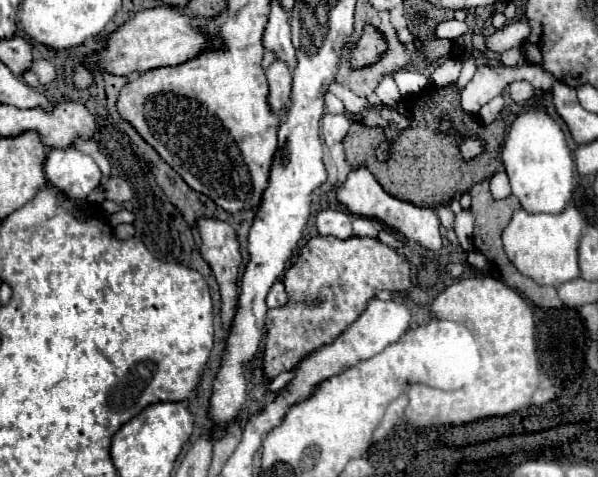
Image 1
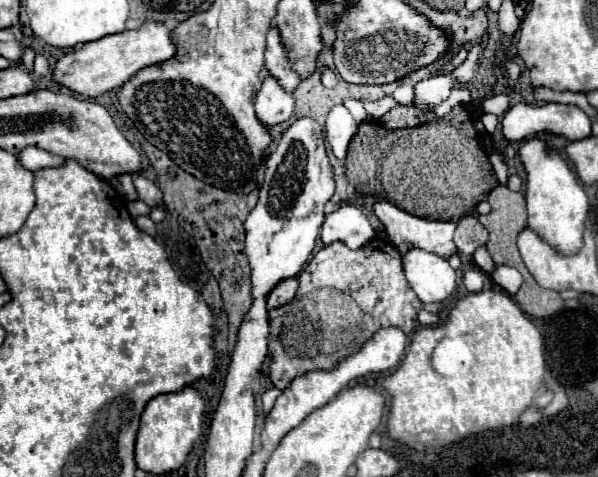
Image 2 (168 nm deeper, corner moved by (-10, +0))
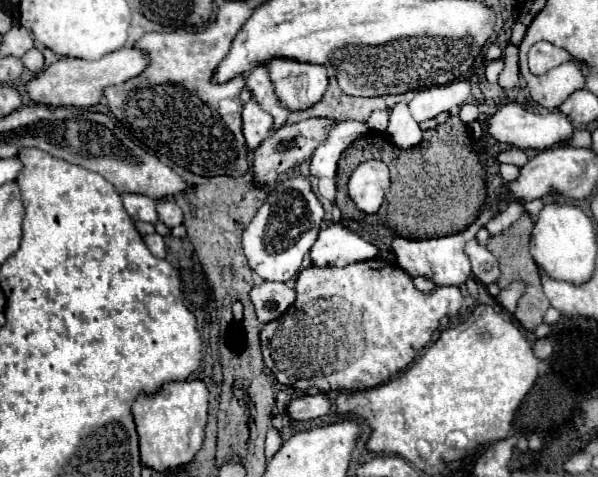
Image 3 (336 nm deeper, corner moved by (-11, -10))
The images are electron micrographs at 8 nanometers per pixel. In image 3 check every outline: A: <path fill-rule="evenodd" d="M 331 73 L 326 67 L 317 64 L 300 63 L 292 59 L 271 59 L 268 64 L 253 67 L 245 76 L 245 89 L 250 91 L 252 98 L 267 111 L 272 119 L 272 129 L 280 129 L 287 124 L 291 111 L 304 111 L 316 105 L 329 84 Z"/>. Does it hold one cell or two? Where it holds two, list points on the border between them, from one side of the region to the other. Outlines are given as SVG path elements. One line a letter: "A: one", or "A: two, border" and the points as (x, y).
A: two, border (267, 64), (268, 78), (274, 88), (275, 97), (282, 106), (290, 111)

